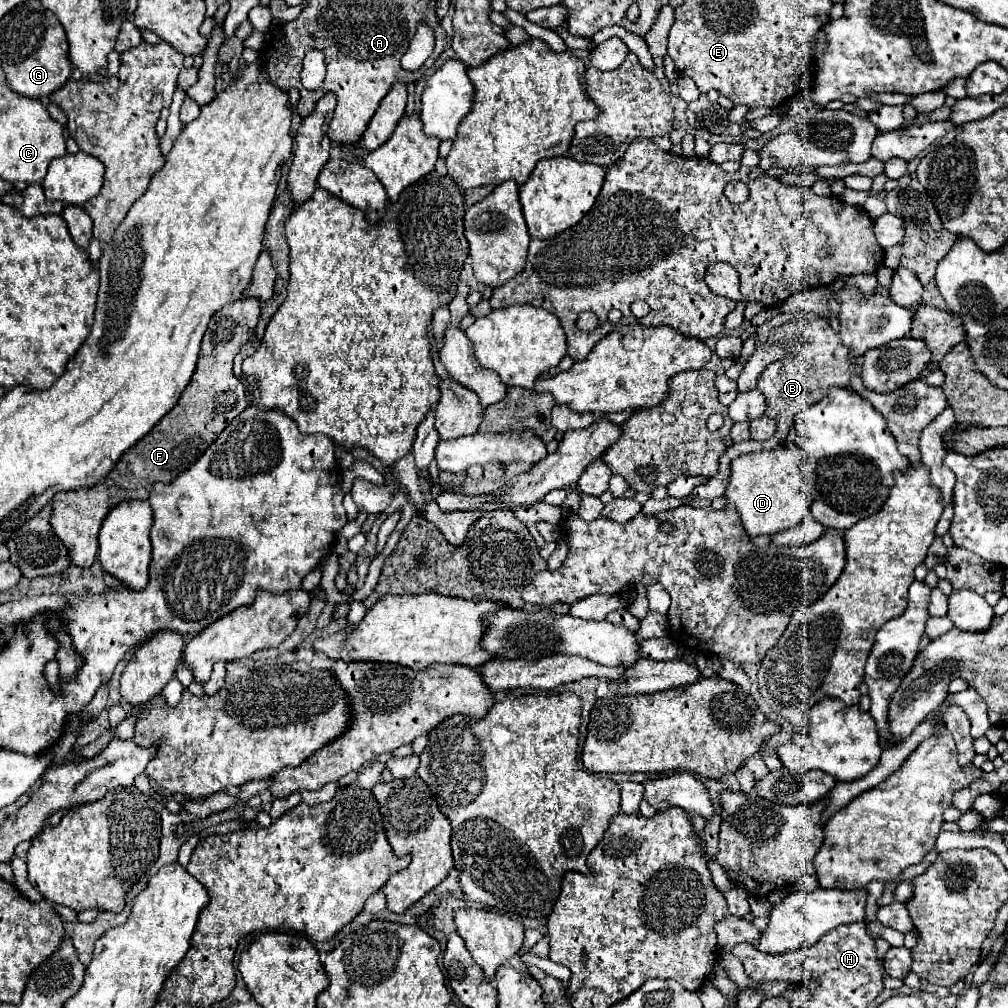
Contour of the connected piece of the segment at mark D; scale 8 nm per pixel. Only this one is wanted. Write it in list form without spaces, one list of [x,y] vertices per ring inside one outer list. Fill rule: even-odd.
[[[782,444],[774,450],[742,454],[732,460],[730,484],[726,488],[726,498],[736,506],[742,526],[750,538],[760,534],[776,534],[796,526],[810,512],[810,486],[806,484],[804,472],[800,470],[806,454],[790,444]]]

